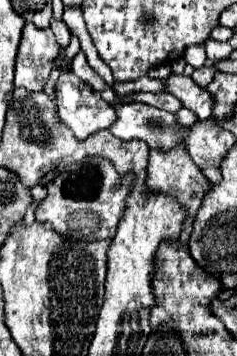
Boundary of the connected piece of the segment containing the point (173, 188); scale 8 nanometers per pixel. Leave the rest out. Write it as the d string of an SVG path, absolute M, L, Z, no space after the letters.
M175 146L173 150L167 150L167 152L163 152L163 150L151 150L149 168L147 168L147 188L155 190L155 192L161 192L161 194L169 194L169 196L179 198L179 202L183 206L187 206L189 212L191 212L189 214L189 220L185 224L185 230L179 236L179 242L181 244L187 244L187 240L189 240L191 222L193 222L195 212L201 206L201 200L203 200L205 192L209 190L209 186L211 186L211 182L207 182L207 178L199 172L199 168L191 160L191 156L187 156L187 152L185 152L183 146Z

